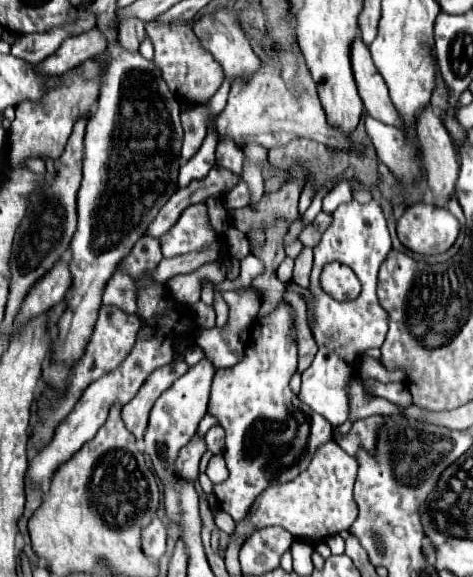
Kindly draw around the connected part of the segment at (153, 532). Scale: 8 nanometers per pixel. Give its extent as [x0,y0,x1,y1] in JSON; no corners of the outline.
[143,519,167,559]

